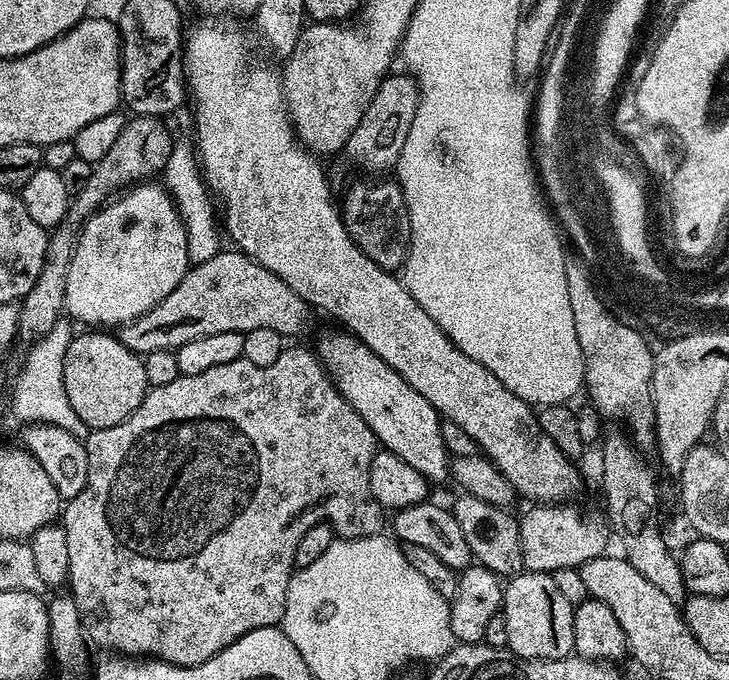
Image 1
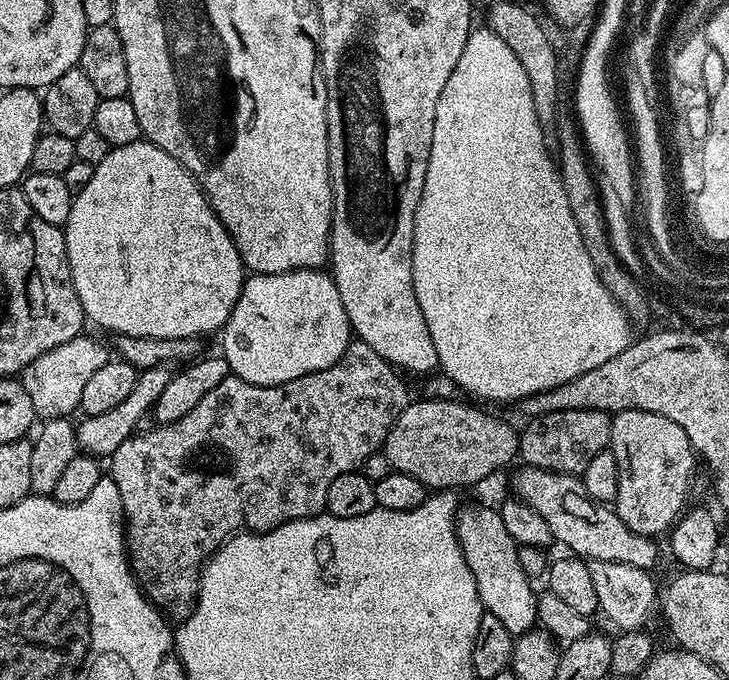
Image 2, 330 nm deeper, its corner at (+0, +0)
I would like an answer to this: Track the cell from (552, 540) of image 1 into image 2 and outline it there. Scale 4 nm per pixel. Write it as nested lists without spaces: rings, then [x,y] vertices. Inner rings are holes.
[[[626,410],[612,416],[612,438],[610,449],[617,462],[617,494],[614,509],[618,518],[634,534],[656,538],[659,532],[667,533],[678,517],[685,511],[684,499],[688,496],[688,483],[692,480],[692,471],[698,468],[698,457],[692,451],[690,438],[678,422],[662,418],[662,414],[650,414],[646,410]]]

